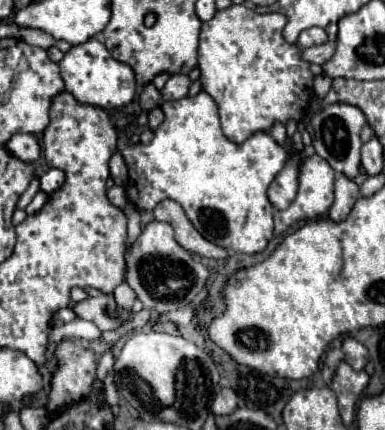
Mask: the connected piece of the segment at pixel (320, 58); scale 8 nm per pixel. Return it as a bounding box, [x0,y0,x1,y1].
[303,42,335,64]

